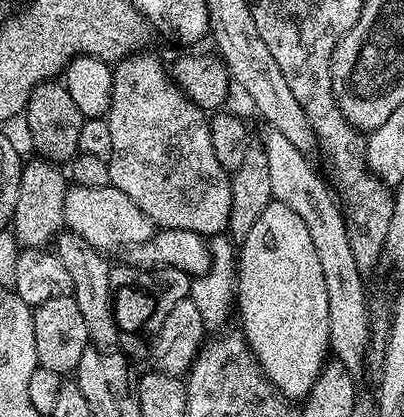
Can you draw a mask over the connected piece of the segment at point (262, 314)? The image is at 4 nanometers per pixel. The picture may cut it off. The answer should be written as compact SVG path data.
M270 202L268 208L264 208L264 212L260 212L256 224L252 224L252 228L246 233L245 238L241 239L240 249L236 254L236 318L237 314L239 320L242 321L240 333L246 343L250 345L250 351L253 352L254 358L258 361L258 366L267 380L278 389L279 394L283 394L286 398L305 399L312 384L316 384L316 376L320 376L322 367L326 365L328 355L331 353L330 337L328 336L328 287L324 285L324 272L320 268L316 248L312 248L312 236L308 236L308 227L305 226L304 220L300 220L300 216L296 216L296 212L292 212L292 208L288 208L284 204Z

